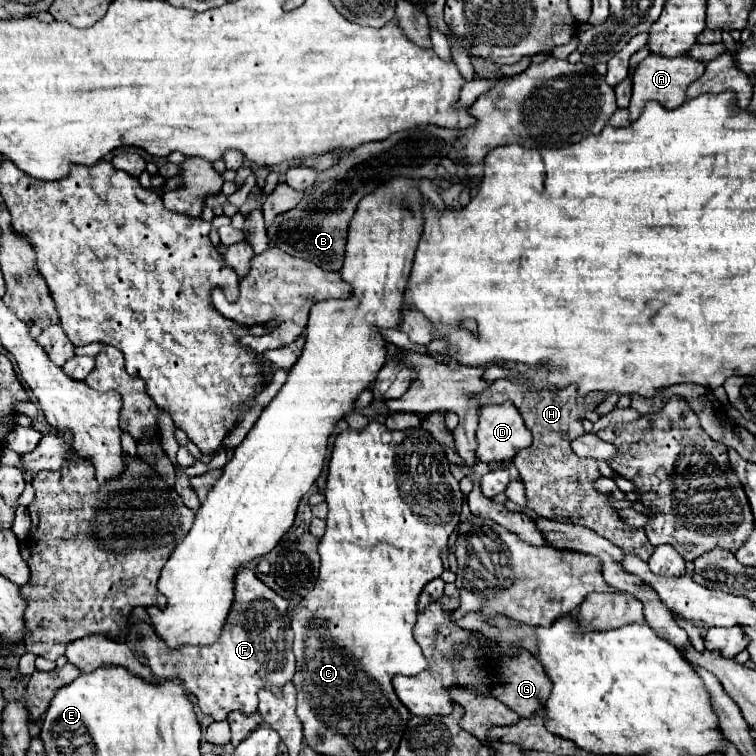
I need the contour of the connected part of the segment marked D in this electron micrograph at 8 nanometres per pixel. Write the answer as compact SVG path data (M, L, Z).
M512 402L484 406L478 422L478 450L480 462L504 462L512 460L518 450L532 444L532 432L524 426L524 420Z

